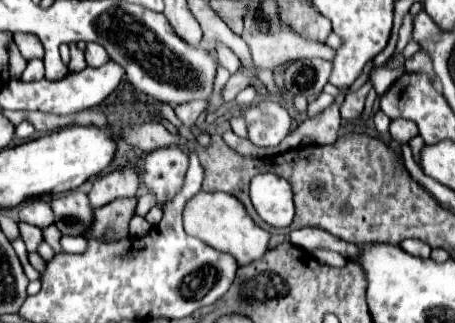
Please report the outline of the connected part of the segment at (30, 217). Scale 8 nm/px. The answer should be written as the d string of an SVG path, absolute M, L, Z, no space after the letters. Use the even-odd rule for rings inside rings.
M31 198L31 200L27 200L27 204L23 204L23 208L19 212L19 220L33 224L37 228L47 228L49 224L53 224L55 214L53 214L49 202L45 202L43 198Z

